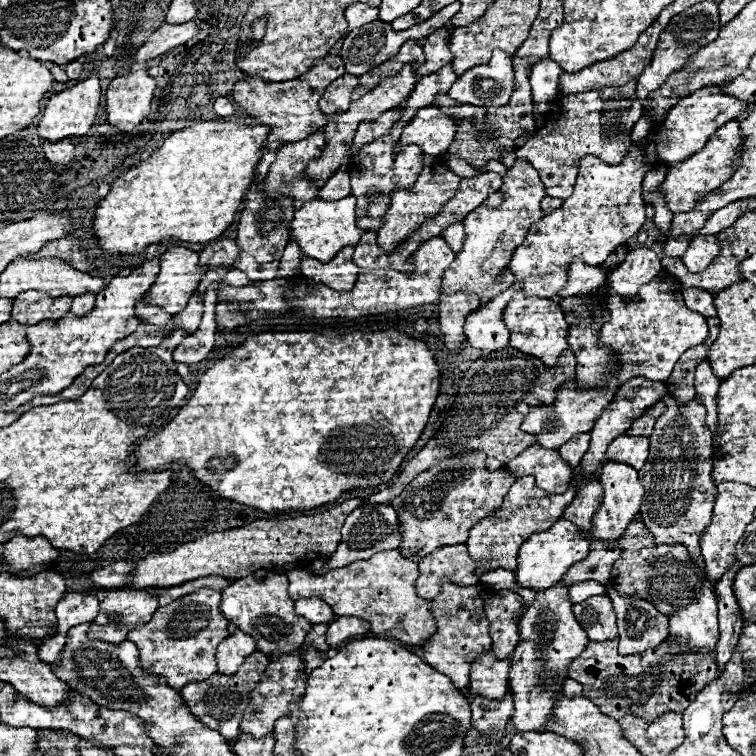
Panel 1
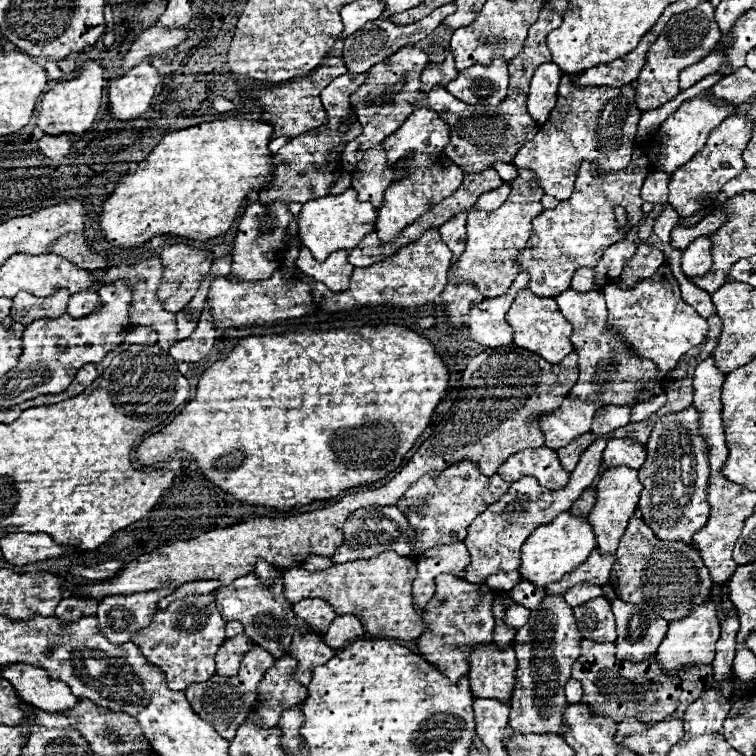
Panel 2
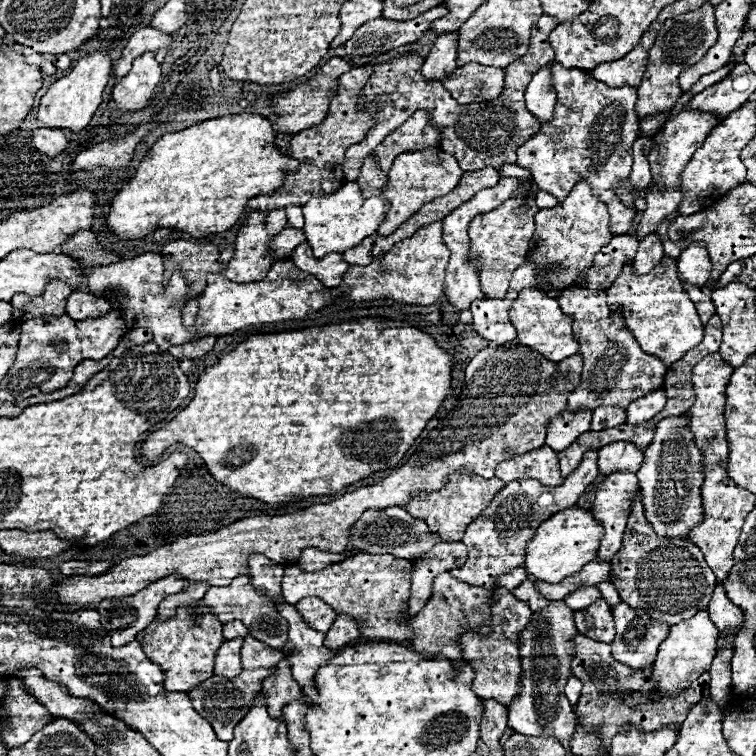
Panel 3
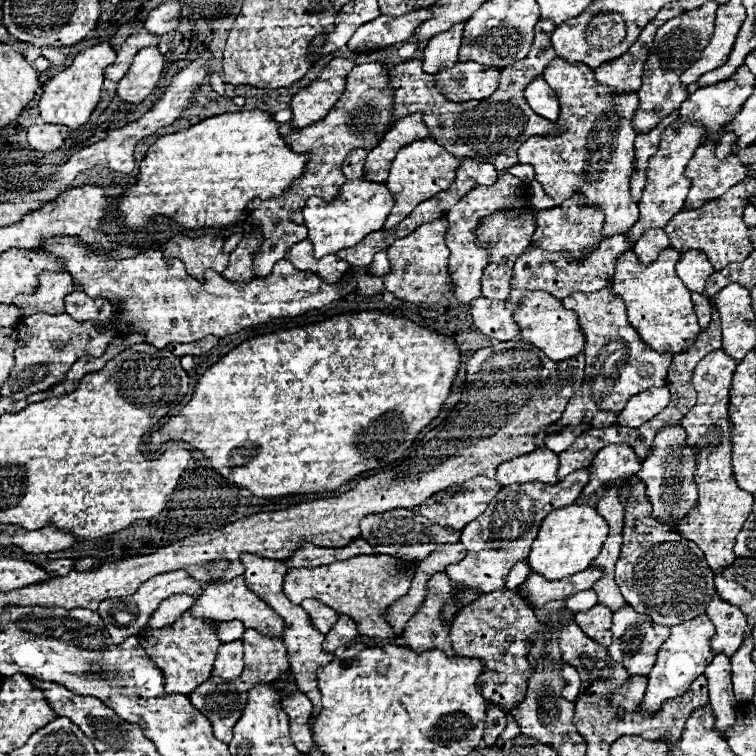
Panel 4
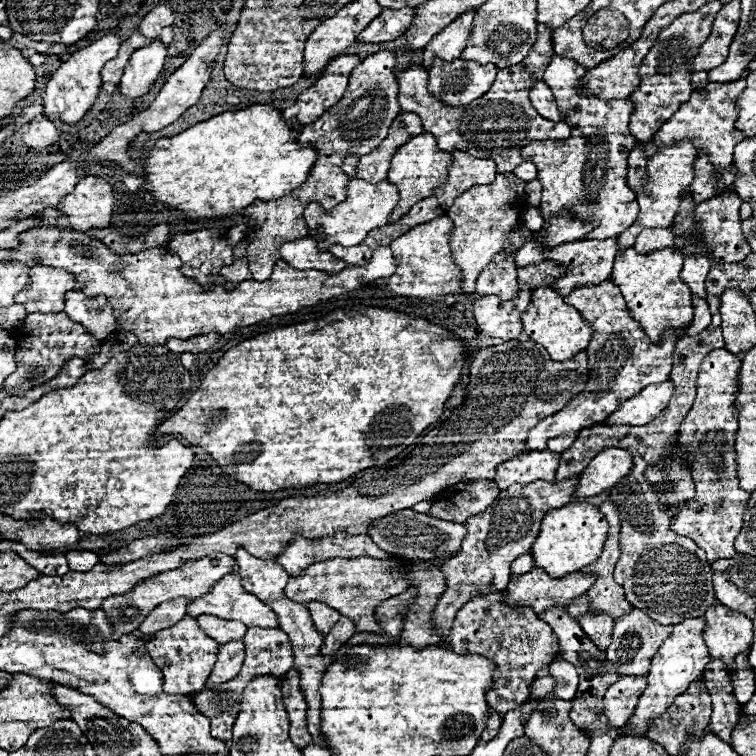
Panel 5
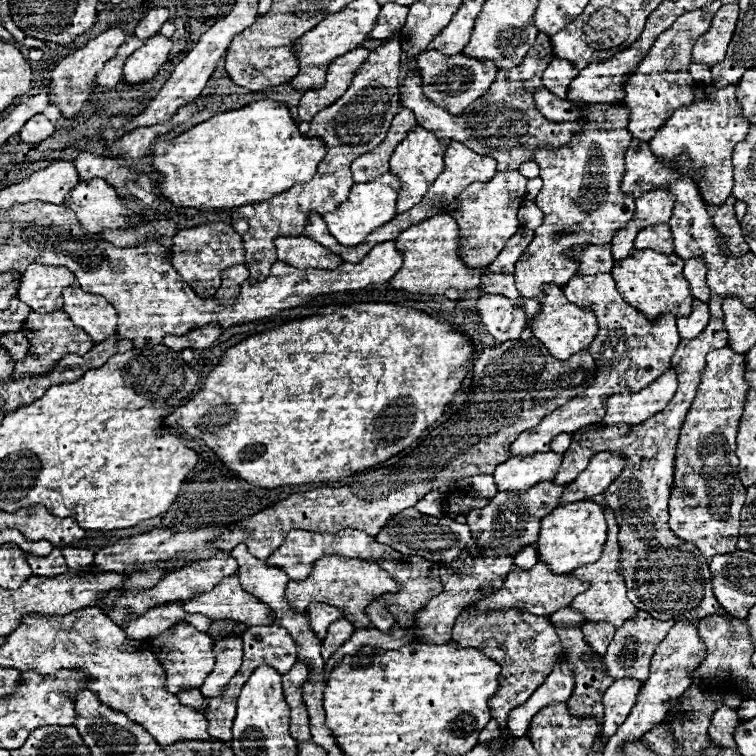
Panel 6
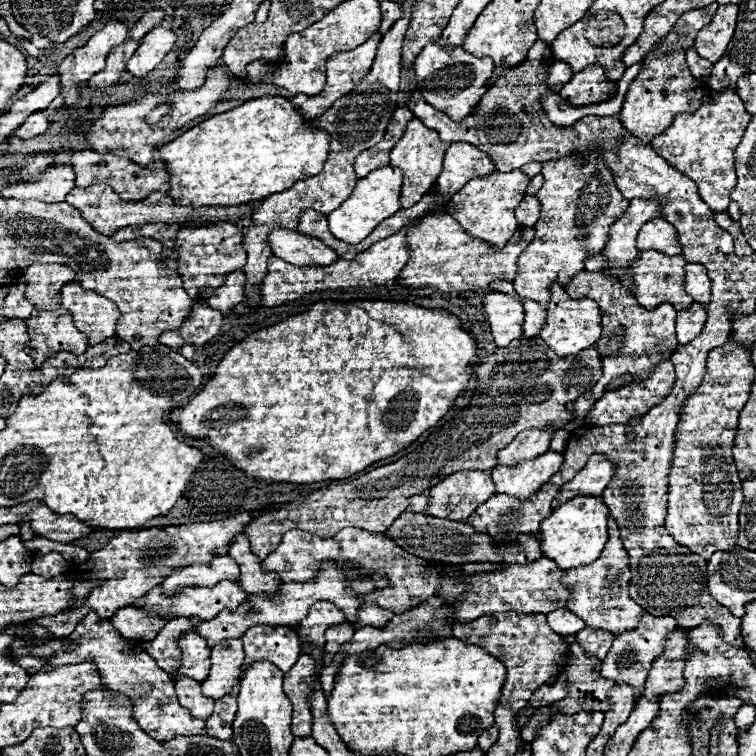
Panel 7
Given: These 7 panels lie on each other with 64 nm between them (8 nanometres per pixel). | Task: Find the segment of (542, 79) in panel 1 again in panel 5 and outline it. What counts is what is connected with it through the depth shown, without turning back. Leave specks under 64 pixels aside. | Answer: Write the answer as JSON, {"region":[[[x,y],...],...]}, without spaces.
{"region":[[[536,82],[530,90],[530,102],[532,106],[536,108],[536,112],[542,116],[542,118],[548,118],[548,120],[554,120],[554,122],[560,122],[562,116],[558,114],[558,106],[556,106],[556,98],[554,94],[550,92],[548,84],[546,82]]]}

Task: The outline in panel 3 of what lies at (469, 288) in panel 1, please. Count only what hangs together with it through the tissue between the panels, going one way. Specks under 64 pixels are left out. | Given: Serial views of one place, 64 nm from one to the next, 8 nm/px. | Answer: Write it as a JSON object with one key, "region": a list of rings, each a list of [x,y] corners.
{"region":[[[530,178],[520,180],[520,190],[508,198],[498,210],[488,214],[480,214],[472,218],[468,234],[470,234],[470,258],[480,258],[480,286],[486,298],[504,298],[508,292],[510,278],[514,270],[524,264],[524,254],[528,252],[528,242],[534,234],[534,214],[540,210],[536,202],[532,202],[538,194],[538,188],[532,186]]]}

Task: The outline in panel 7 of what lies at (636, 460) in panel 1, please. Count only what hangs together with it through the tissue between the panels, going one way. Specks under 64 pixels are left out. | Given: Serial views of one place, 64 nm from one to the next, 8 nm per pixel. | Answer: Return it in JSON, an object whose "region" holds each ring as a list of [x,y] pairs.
{"region":[[[592,454],[584,466],[570,482],[566,482],[558,496],[554,498],[552,506],[562,506],[564,502],[576,498],[576,496],[600,496],[608,482],[612,480],[614,462],[606,456]]]}

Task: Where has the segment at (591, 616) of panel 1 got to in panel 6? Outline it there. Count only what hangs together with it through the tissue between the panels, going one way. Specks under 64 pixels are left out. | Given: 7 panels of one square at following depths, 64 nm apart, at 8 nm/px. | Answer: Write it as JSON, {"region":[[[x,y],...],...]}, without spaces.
{"region":[[[584,622],[582,624],[582,632],[584,632],[586,642],[598,654],[604,654],[608,644],[610,644],[610,640],[612,640],[612,634],[616,632],[616,628],[608,626],[608,622]]]}

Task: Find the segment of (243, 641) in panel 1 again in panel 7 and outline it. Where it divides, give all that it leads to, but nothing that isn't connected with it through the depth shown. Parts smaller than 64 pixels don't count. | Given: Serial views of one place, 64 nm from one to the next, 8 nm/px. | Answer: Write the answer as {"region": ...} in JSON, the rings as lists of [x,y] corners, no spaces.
{"region":[[[224,640],[212,648],[212,668],[202,682],[202,694],[208,698],[222,698],[238,682],[244,664],[244,648],[240,640]]]}

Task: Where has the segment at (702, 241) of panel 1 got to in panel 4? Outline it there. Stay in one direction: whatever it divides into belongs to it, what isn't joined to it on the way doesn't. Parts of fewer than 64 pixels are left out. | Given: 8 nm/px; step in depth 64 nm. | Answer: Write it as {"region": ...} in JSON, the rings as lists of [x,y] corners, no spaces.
{"region":[[[688,250],[680,256],[680,264],[676,264],[676,272],[682,278],[682,282],[688,286],[688,290],[704,292],[704,284],[708,276],[714,272],[714,268],[702,250]]]}

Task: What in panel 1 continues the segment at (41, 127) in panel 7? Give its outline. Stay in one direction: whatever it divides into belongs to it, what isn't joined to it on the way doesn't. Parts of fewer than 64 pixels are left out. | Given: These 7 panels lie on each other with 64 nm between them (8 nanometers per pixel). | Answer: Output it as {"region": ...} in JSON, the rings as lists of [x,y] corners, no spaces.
{"region":[[[70,138],[60,140],[60,142],[44,142],[44,154],[50,162],[54,164],[70,164],[74,160],[74,144],[70,142]]]}

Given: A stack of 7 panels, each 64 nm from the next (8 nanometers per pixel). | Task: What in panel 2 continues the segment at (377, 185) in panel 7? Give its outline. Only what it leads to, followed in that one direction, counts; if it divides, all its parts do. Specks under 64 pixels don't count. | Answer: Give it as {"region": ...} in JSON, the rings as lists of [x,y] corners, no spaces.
{"region":[[[348,188],[340,196],[324,196],[318,200],[310,200],[302,204],[302,210],[298,214],[298,236],[304,248],[312,252],[312,256],[320,262],[324,262],[332,252],[336,250],[352,250],[360,238],[374,232],[378,212],[370,202],[358,202],[356,190]]]}

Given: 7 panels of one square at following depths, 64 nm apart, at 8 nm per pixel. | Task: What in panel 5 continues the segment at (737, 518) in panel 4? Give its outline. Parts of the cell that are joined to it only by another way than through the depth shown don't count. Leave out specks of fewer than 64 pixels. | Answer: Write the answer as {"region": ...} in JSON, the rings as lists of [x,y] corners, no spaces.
{"region":[[[726,348],[712,350],[698,370],[698,396],[694,406],[680,424],[680,452],[690,460],[696,496],[678,508],[678,514],[672,518],[672,530],[694,540],[708,554],[710,562],[716,562],[716,558],[732,558],[732,554],[736,554],[734,538],[742,528],[750,498],[750,494],[738,486],[734,460],[734,438],[738,428],[734,398],[740,364],[740,358]]]}

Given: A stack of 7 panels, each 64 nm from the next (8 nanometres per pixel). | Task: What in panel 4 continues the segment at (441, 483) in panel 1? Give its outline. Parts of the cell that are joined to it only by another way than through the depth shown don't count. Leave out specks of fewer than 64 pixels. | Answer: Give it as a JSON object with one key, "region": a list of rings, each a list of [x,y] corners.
{"region":[[[472,478],[468,482],[462,482],[462,484],[452,484],[444,490],[440,490],[438,494],[432,494],[428,500],[424,500],[420,506],[414,506],[410,508],[412,512],[420,514],[420,516],[426,516],[430,522],[436,522],[444,528],[452,528],[452,530],[462,530],[468,522],[472,522],[474,518],[478,518],[488,502],[492,502],[492,498],[500,492],[500,482],[496,480],[490,480],[490,478]]]}

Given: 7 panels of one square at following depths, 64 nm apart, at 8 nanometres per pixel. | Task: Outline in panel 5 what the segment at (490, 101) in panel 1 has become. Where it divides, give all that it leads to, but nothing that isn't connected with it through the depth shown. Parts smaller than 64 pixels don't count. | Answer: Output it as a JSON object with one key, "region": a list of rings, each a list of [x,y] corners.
{"region":[[[434,60],[434,66],[428,70],[428,90],[442,102],[450,106],[468,104],[480,96],[484,96],[492,82],[496,80],[498,68],[494,64],[480,66],[472,60]]]}

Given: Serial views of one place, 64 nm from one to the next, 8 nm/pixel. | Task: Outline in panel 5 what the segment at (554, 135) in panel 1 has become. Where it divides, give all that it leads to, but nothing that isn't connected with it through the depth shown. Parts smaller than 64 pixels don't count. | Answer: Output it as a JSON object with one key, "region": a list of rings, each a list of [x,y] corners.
{"region":[[[552,58],[542,80],[552,88],[560,114],[564,114],[564,122],[570,126],[570,136],[566,140],[528,142],[520,154],[538,168],[538,180],[542,182],[540,212],[544,220],[548,222],[548,218],[566,208],[580,220],[600,220],[600,226],[588,234],[588,240],[606,240],[632,226],[638,214],[636,194],[626,184],[628,154],[636,144],[636,138],[632,138],[628,130],[632,100],[612,100],[612,106],[606,106],[606,100],[600,100],[590,92],[580,92],[586,70],[588,68],[568,58]]]}

